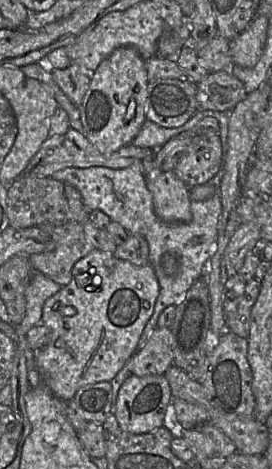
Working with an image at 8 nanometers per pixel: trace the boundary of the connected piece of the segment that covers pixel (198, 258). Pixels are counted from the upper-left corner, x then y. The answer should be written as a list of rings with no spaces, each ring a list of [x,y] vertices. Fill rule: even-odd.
[[[141,161],[123,169],[94,168],[61,170],[52,177],[75,187],[80,192],[87,209],[103,211],[111,221],[118,222],[129,234],[140,235],[148,243],[148,264],[154,269],[160,291],[155,302],[154,313],[147,322],[136,347],[136,352],[138,352],[144,348],[153,331],[158,327],[157,321],[162,311],[183,299],[193,283],[200,278],[206,262],[211,261],[216,250],[217,228],[222,209],[219,194],[222,168],[215,177],[207,182],[216,185],[218,192],[206,201],[191,201],[192,219],[187,223],[167,223],[156,215],[153,196],[146,187]]]

